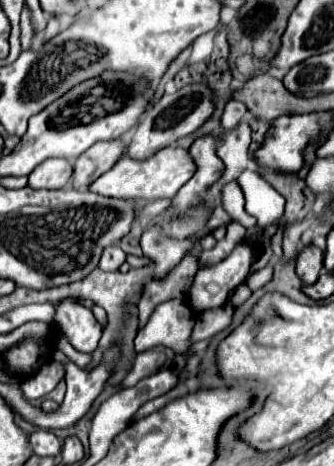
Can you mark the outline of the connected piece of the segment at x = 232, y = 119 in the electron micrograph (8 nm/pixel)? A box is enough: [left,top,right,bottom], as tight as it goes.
[221,101,245,131]

